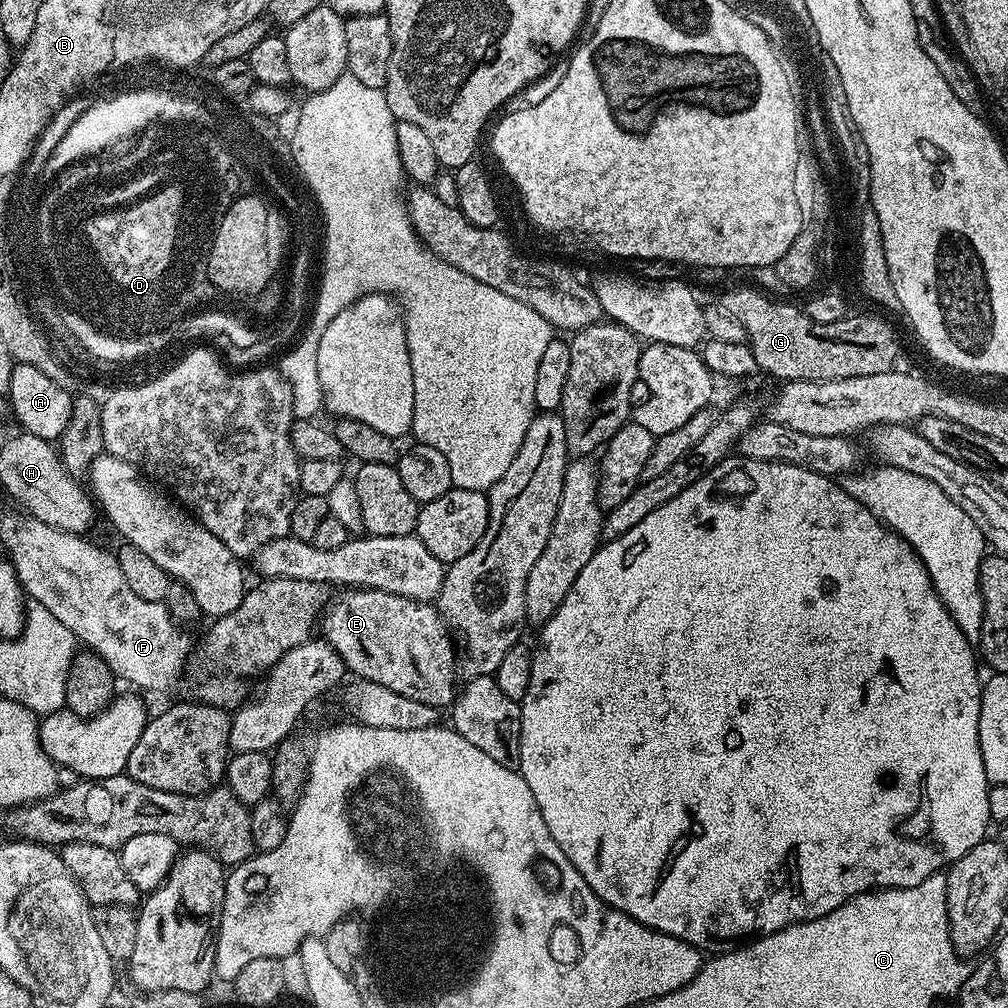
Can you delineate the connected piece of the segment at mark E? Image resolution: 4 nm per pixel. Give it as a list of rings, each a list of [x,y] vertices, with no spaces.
[[[373,588],[348,590],[345,593],[345,596],[340,596],[337,600],[335,597],[329,603],[322,616],[323,639],[342,658],[345,669],[353,677],[378,682],[378,686],[394,690],[394,694],[406,694],[406,698],[418,698],[418,702],[426,702],[441,710],[447,709],[458,695],[458,652],[457,649],[456,652],[452,649],[453,637],[440,614],[439,607],[432,602],[411,600]]]

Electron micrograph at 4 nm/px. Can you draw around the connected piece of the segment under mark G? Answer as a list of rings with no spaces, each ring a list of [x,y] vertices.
[[[736,286],[722,302],[746,330],[747,345],[752,349],[757,369],[769,372],[776,382],[790,380],[841,380],[882,374],[897,367],[900,344],[887,319],[857,320],[845,316],[838,322],[814,322],[803,307],[771,300],[767,291],[755,286]]]

